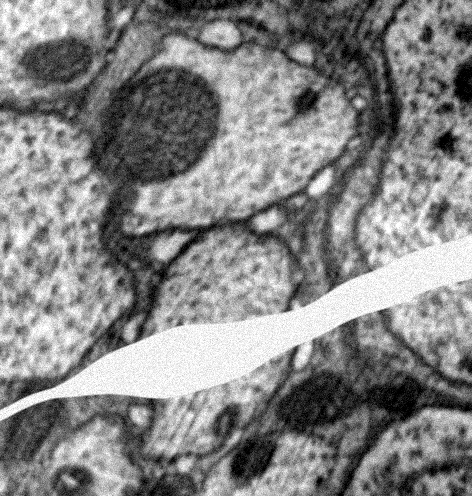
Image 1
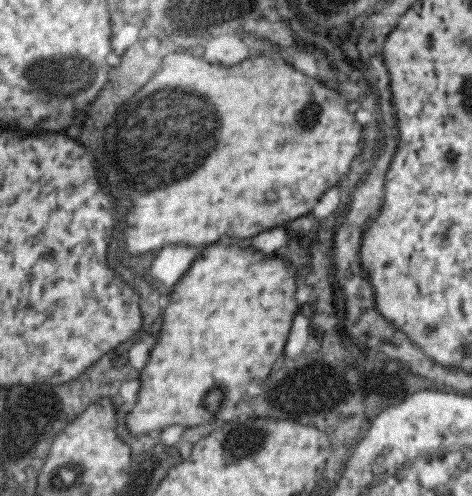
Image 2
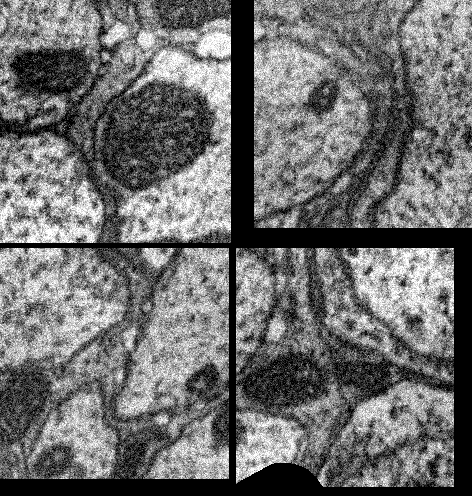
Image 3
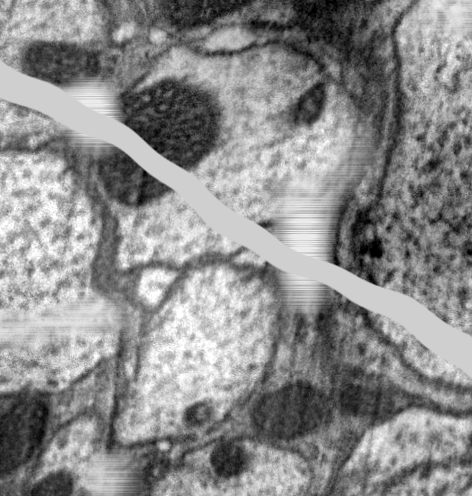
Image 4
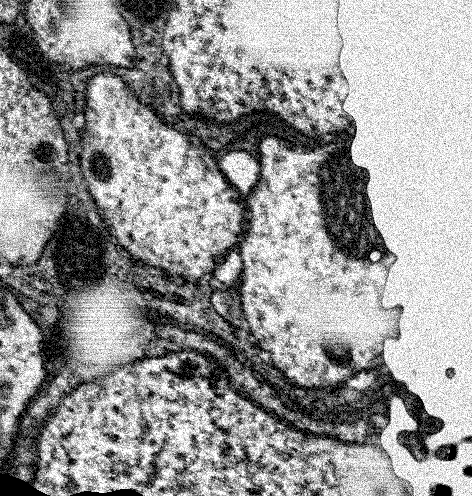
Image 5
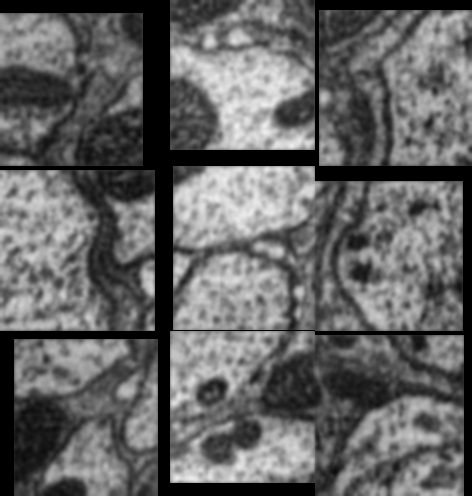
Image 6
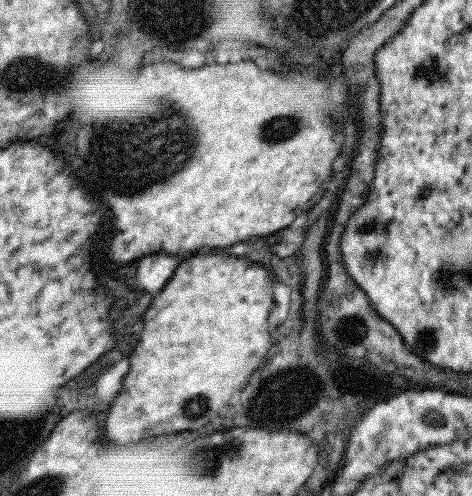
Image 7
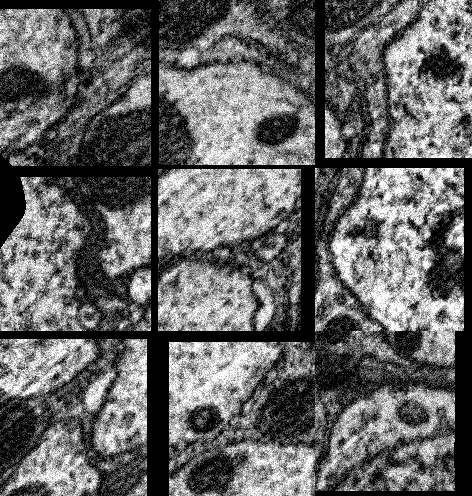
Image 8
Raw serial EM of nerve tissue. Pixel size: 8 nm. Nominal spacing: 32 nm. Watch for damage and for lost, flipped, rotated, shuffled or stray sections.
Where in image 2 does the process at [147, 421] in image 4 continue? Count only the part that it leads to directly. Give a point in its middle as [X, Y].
[227, 321]

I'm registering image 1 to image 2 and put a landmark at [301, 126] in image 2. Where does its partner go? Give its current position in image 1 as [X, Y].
[296, 111]

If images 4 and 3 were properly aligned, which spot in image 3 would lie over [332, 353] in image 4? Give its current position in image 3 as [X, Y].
[322, 328]

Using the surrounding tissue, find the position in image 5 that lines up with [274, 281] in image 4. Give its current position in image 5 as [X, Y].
[201, 283]

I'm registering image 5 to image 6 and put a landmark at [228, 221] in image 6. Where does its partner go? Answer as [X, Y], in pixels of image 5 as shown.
[267, 234]

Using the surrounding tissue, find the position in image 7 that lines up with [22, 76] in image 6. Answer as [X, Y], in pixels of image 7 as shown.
[37, 64]

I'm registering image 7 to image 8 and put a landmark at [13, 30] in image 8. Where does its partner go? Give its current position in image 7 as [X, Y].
[20, 21]

